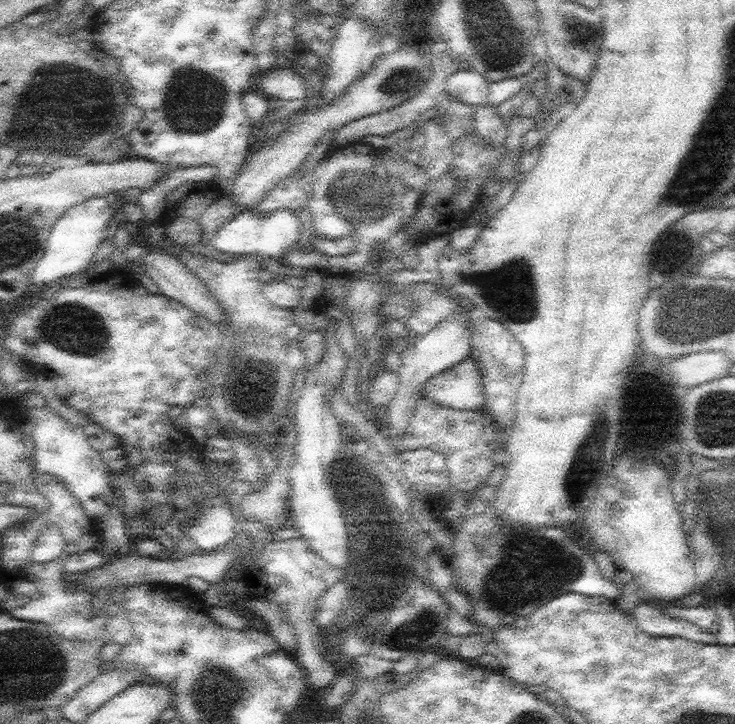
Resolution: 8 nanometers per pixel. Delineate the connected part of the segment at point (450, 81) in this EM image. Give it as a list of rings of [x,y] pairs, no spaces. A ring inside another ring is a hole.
[[[471,68],[469,70],[455,70],[455,74],[451,74],[447,78],[443,92],[453,102],[461,102],[461,104],[479,108],[479,106],[487,104],[489,84],[491,82],[477,70],[471,70]]]

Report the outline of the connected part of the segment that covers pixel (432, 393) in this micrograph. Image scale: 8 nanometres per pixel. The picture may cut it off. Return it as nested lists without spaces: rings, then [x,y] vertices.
[[[467,358],[443,374],[437,374],[425,382],[419,398],[429,398],[453,410],[483,410],[485,390],[479,362]]]

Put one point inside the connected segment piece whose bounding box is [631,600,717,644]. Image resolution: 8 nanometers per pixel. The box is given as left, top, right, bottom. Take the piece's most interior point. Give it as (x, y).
(649, 619)

